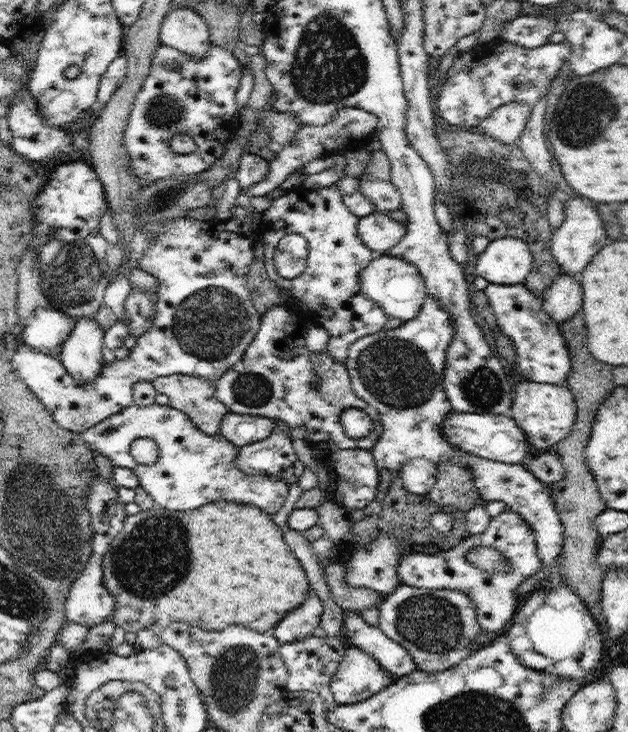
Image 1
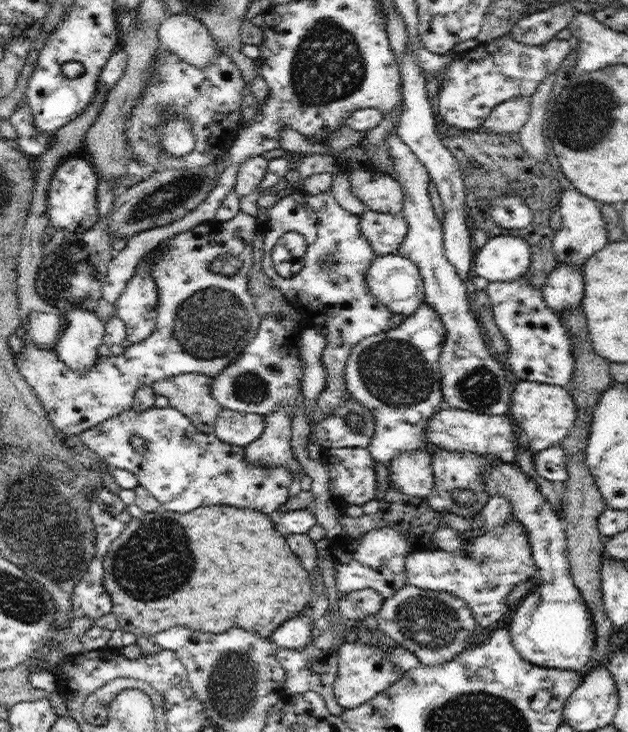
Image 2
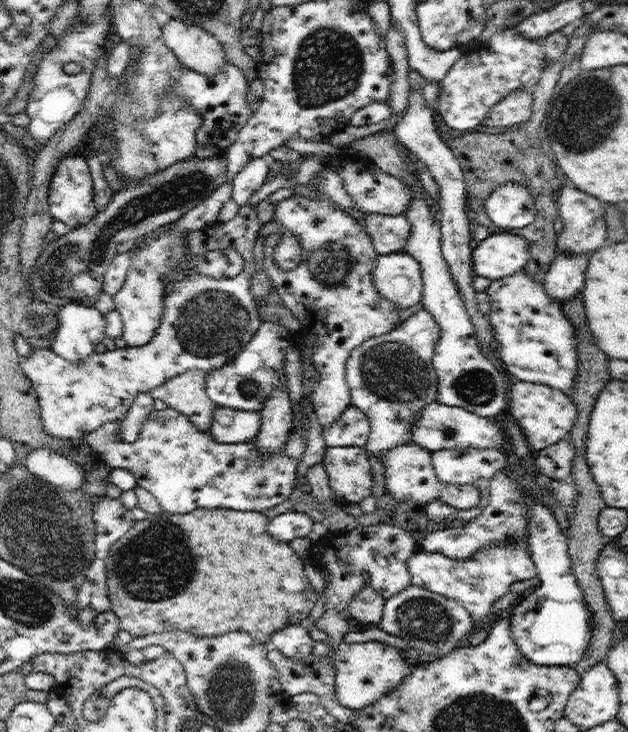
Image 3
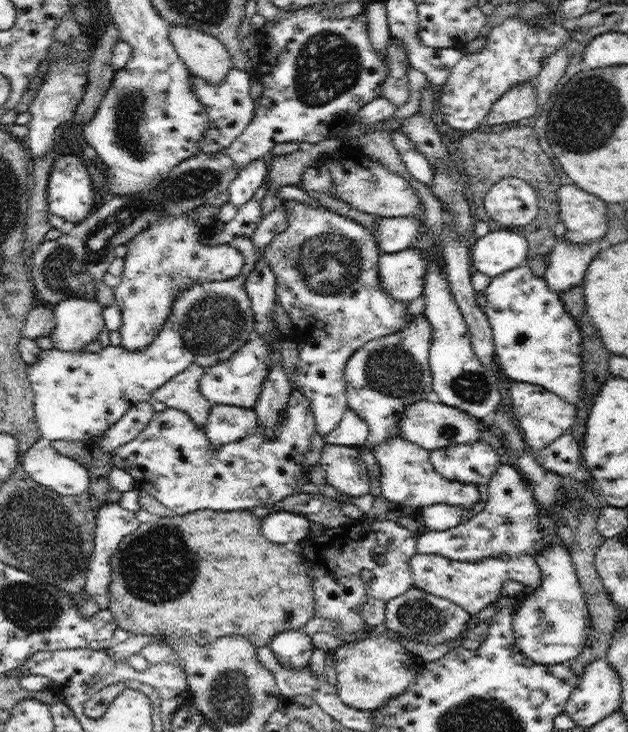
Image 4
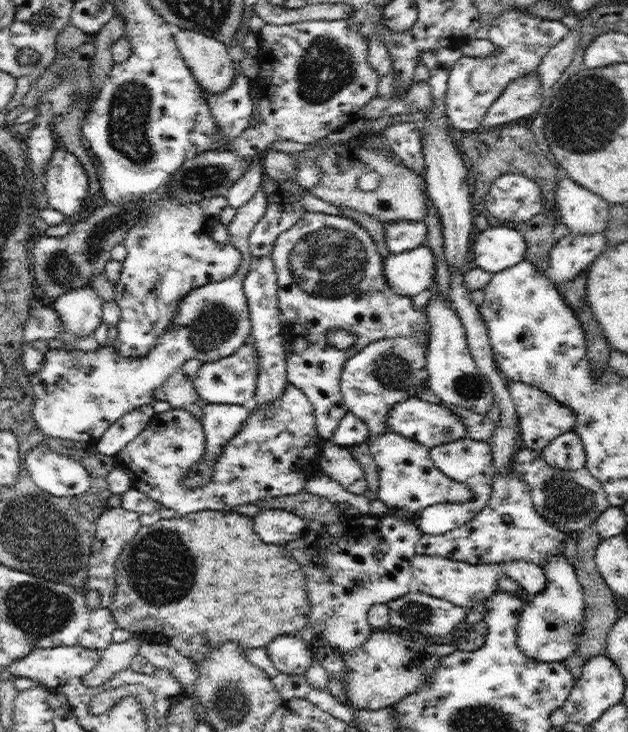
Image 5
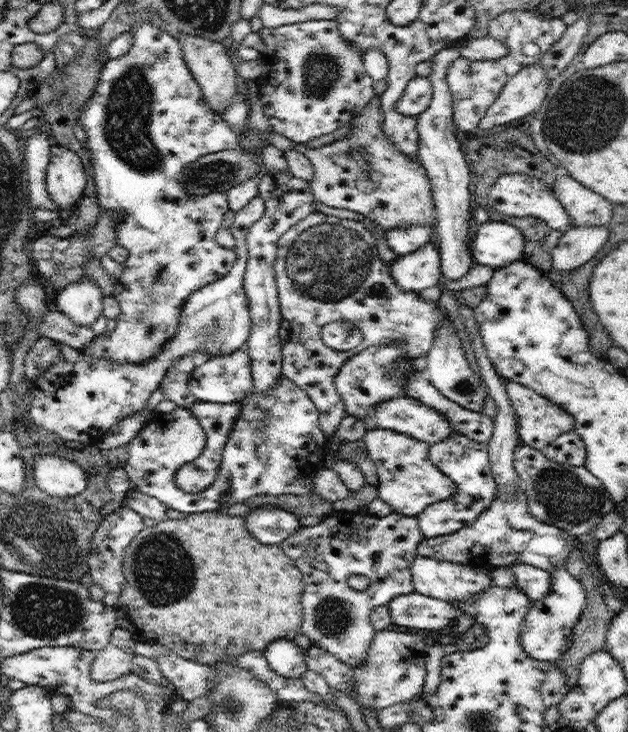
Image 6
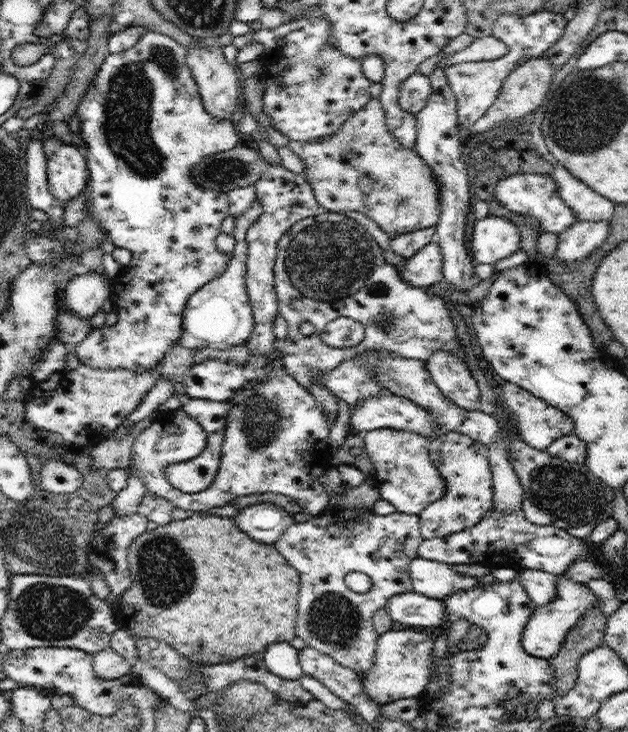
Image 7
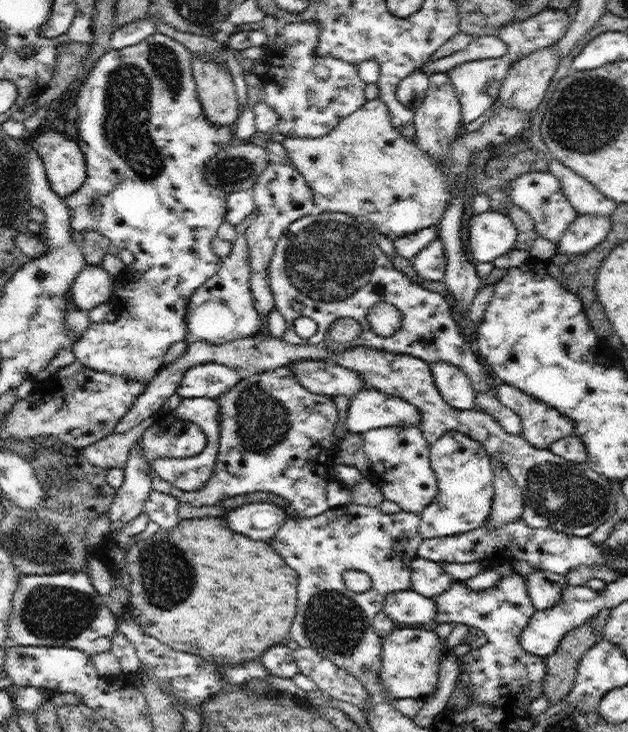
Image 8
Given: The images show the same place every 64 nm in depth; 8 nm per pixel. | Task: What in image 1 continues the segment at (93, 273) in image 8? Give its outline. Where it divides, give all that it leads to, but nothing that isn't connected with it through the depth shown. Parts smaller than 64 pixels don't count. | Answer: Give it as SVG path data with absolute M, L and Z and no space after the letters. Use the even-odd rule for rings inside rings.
M76 317L74 331L62 345L59 359L75 384L92 384L102 374L105 332L95 319Z

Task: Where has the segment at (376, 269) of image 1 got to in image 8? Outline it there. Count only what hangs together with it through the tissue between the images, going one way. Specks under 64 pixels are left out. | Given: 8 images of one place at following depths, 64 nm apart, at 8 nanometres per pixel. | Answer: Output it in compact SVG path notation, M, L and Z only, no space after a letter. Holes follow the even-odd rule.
M439 237L422 248L414 258L413 269L418 273L419 278L424 280L438 280L442 282L445 275L446 253L444 245Z

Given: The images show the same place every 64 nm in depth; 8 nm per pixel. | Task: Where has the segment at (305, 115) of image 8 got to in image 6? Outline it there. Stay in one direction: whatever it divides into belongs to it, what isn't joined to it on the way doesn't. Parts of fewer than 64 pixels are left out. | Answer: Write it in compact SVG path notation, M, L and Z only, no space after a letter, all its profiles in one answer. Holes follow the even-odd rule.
M308 20L279 28L263 27L258 33L266 48L259 57L263 69L256 81L271 132L282 134L293 143L305 144L350 123L375 97L376 81L364 69L363 52L342 38L338 23Z

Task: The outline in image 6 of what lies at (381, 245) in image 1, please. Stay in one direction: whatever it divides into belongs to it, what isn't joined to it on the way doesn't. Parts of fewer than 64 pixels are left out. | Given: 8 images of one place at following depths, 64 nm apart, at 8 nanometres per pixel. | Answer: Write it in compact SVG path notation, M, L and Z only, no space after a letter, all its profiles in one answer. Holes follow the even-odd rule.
M422 224L422 226L408 226L408 228L390 230L386 233L386 238L388 246L396 255L408 256L431 242L430 234L432 232L434 232L434 228L430 224Z

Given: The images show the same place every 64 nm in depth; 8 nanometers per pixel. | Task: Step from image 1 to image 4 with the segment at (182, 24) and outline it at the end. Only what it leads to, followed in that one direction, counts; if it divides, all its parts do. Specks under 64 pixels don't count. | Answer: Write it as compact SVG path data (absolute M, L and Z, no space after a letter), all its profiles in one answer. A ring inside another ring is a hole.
M171 25L169 39L181 62L187 66L190 75L199 76L211 85L222 84L233 64L230 53L217 38L197 28Z

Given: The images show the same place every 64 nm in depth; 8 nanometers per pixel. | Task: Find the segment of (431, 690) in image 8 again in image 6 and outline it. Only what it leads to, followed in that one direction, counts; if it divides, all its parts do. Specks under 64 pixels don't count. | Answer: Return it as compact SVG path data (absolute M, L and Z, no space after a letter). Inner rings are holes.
M387 629L376 631L366 662L354 669L356 701L364 707L382 709L398 702L410 702L420 695L427 675L426 648L421 635Z

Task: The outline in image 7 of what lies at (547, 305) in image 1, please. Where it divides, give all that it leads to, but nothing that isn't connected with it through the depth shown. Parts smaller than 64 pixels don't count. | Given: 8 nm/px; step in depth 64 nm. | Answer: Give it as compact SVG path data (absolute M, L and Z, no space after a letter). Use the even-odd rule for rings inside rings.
M578 221L558 234L556 261L582 261L608 238L608 222Z

